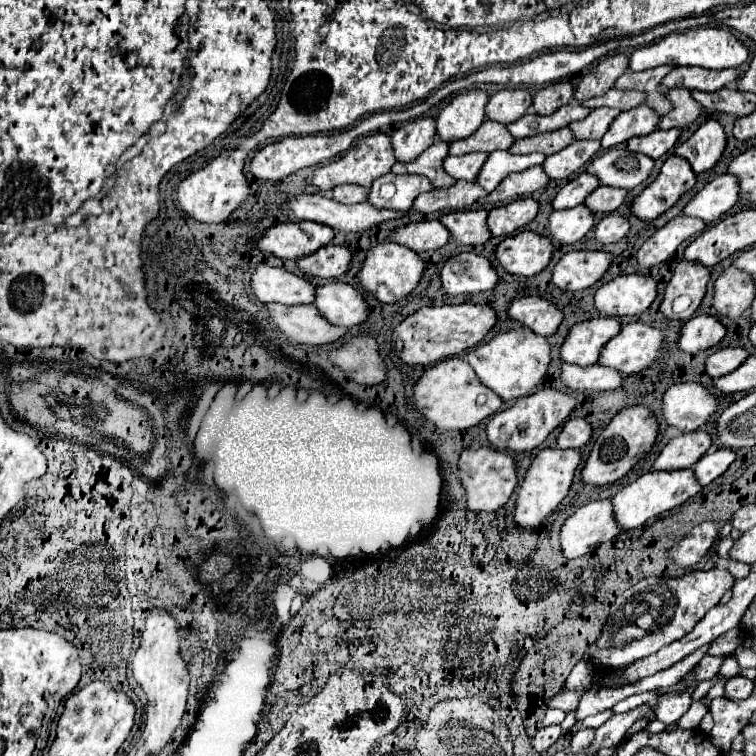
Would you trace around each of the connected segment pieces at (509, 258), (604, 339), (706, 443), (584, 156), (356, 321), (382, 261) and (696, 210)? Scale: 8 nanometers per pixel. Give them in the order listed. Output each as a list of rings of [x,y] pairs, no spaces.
[[[520,231],[518,235],[506,237],[496,247],[496,257],[500,265],[514,275],[532,277],[538,275],[552,261],[554,245],[548,237],[534,231]]]
[[[596,317],[584,323],[578,323],[570,329],[560,355],[564,363],[576,365],[594,365],[600,357],[602,347],[614,339],[620,331],[620,319],[614,317]]]
[[[694,431],[684,433],[680,437],[674,437],[660,453],[660,457],[654,463],[654,469],[658,471],[676,471],[692,467],[706,451],[712,447],[712,435],[706,431]]]
[[[574,141],[560,153],[550,155],[542,167],[546,169],[550,179],[564,179],[584,169],[598,151],[600,151],[600,141]]]
[[[328,283],[316,289],[314,305],[332,323],[342,327],[356,327],[370,315],[370,305],[364,295],[350,283]]]
[[[386,241],[386,243],[380,243],[374,249],[370,249],[362,271],[358,273],[358,279],[360,279],[362,287],[372,291],[380,303],[396,303],[400,299],[408,297],[420,285],[422,273],[424,273],[424,261],[412,249]]]
[[[724,173],[714,181],[706,183],[704,189],[696,193],[696,197],[686,205],[684,215],[714,223],[724,213],[728,213],[738,203],[738,199],[738,177]]]

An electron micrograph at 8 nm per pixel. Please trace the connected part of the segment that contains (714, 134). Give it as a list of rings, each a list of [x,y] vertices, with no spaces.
[[[708,119],[694,131],[694,135],[688,141],[680,143],[674,149],[674,153],[678,157],[684,157],[696,173],[704,173],[718,163],[724,149],[726,149],[724,127],[718,121]]]

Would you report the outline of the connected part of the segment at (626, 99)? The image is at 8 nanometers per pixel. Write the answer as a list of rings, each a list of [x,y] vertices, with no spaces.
[[[612,87],[602,97],[586,99],[584,105],[590,107],[590,109],[596,109],[596,107],[616,107],[620,111],[628,111],[632,107],[642,105],[644,101],[646,101],[646,93],[642,93],[642,91],[622,91],[622,89]]]

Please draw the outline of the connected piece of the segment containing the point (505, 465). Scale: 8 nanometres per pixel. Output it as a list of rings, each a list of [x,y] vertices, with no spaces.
[[[480,447],[480,449],[466,449],[458,463],[462,485],[466,489],[468,497],[468,509],[480,513],[480,511],[498,511],[504,507],[512,495],[512,491],[518,485],[518,463],[512,455],[504,451],[496,451],[492,447]]]

